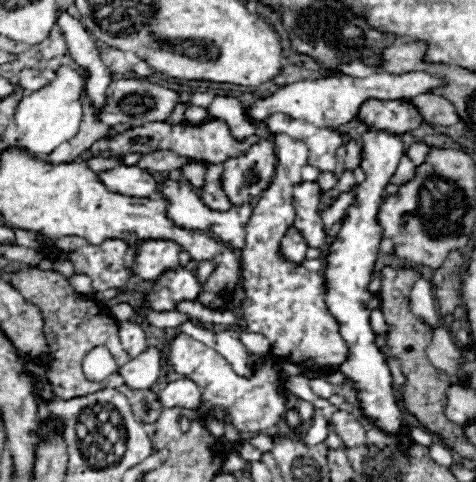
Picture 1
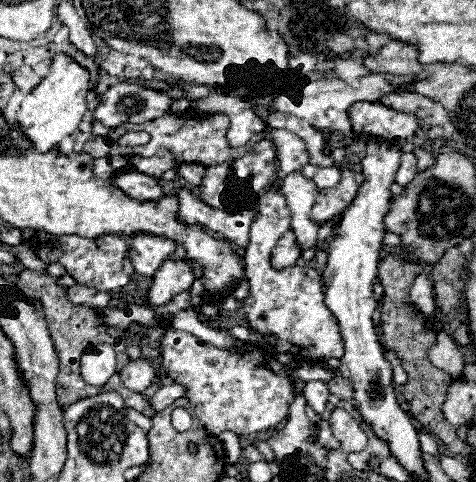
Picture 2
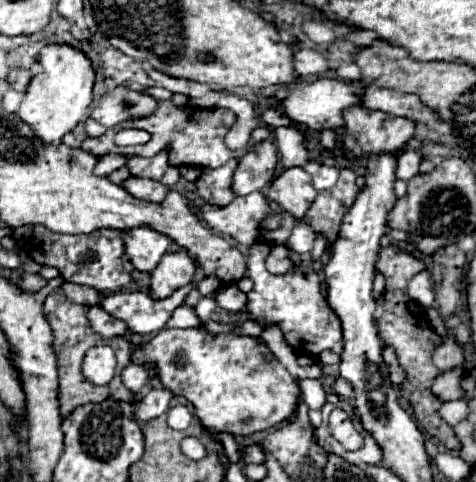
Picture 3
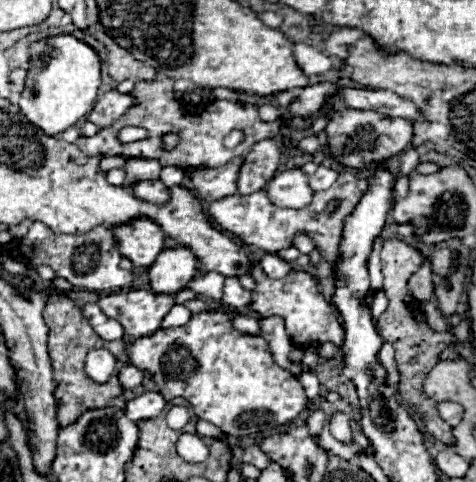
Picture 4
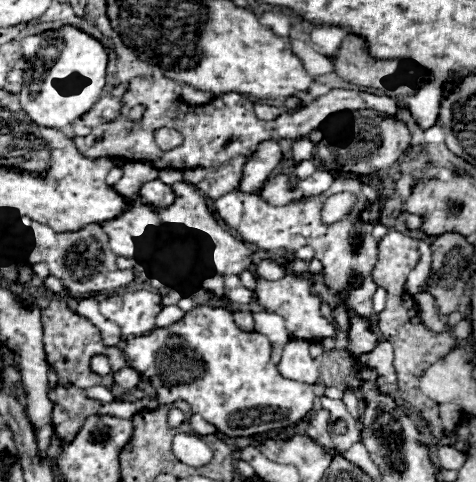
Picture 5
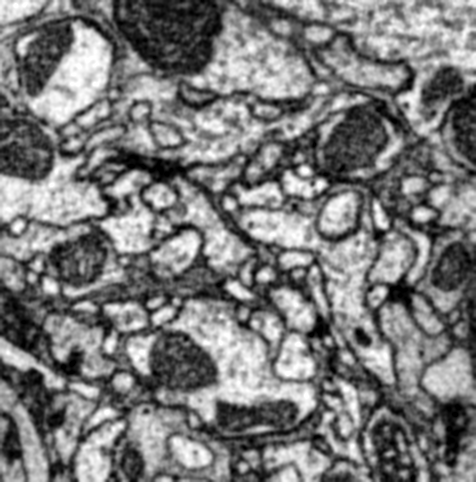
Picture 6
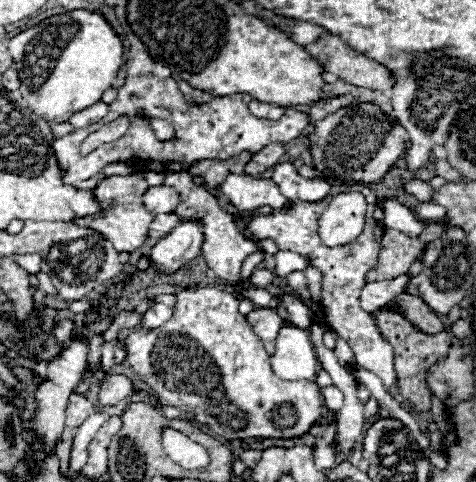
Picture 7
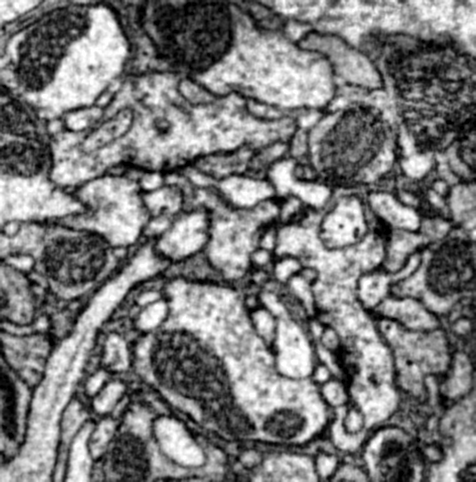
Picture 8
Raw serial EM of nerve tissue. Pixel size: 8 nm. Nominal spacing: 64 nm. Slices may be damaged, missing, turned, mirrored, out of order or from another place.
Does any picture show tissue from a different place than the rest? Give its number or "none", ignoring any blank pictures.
none

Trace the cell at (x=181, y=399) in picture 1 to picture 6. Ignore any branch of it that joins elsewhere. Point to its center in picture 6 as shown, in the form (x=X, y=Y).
(x=106, y=413)

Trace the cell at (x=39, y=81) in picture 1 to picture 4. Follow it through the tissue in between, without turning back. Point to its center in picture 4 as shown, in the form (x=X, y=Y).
(x=17, y=77)

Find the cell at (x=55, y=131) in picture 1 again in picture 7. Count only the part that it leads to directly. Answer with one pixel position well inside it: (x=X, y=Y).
(x=68, y=63)

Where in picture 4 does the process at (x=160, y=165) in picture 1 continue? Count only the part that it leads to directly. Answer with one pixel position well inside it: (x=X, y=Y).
(x=137, y=170)

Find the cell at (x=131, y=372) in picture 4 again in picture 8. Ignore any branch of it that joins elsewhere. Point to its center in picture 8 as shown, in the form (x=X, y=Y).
(x=103, y=404)

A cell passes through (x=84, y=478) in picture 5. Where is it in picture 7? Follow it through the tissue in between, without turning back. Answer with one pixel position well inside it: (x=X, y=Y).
(x=98, y=451)

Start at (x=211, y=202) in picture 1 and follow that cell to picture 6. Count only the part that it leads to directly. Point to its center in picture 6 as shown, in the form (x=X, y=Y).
(x=214, y=179)

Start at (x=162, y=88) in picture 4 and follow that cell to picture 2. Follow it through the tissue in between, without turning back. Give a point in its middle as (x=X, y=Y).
(x=194, y=138)

